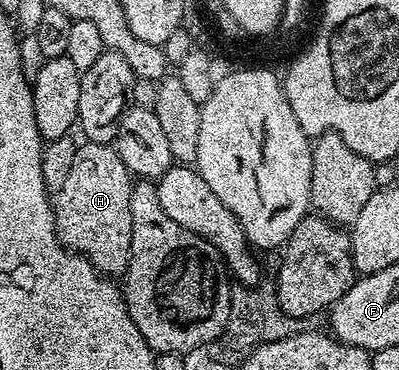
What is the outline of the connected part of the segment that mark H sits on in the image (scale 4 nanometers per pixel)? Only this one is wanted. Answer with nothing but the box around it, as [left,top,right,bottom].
[54,143,132,274]

